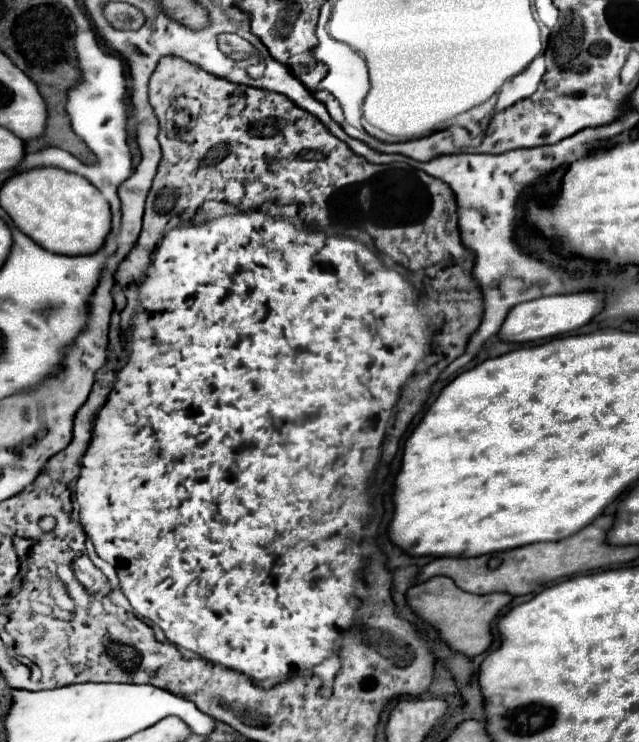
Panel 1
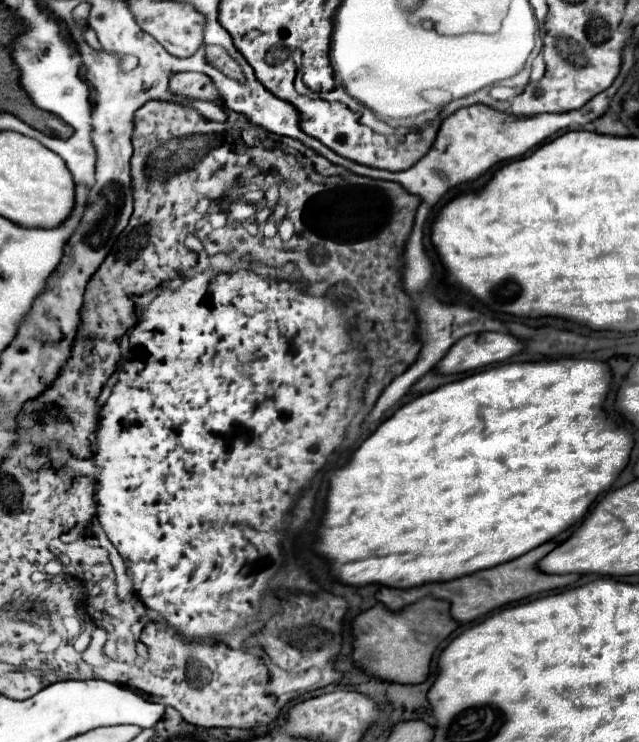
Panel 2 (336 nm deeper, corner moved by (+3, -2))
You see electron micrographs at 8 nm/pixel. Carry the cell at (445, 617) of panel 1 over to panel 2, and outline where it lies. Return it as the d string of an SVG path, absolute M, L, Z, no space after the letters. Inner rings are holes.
M421 598L419 602L405 606L401 610L389 610L383 604L375 604L371 610L363 612L353 620L355 632L355 660L359 666L377 678L399 682L399 684L419 684L431 674L431 660L437 646L457 628L457 622L449 614L449 602L437 598Z

